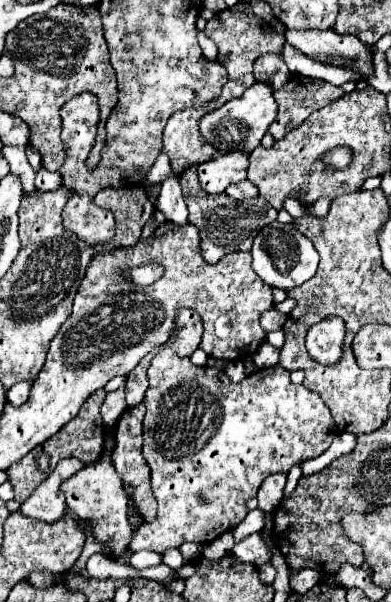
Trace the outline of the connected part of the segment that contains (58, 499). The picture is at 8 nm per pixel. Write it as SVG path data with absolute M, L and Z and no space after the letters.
M75 457L59 461L53 473L39 485L39 489L35 489L35 493L31 493L31 497L21 503L19 513L45 523L57 521L65 513L65 497L59 487L65 479L83 467L85 465Z

